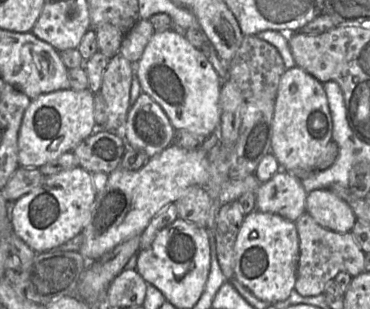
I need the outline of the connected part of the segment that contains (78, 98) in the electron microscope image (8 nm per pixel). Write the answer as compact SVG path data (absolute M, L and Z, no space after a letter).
M89 89L56 90L41 94L26 108L18 135L20 167L40 168L73 150L97 129L94 118L94 93Z

